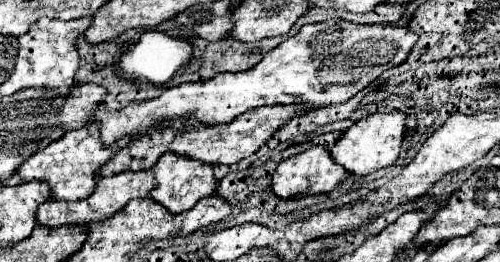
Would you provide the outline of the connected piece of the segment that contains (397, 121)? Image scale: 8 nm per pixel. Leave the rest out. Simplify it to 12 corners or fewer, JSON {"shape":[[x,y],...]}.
{"shape":[[371,114],[329,150],[367,176],[401,152],[407,114]]}

